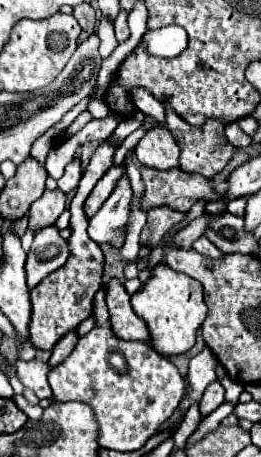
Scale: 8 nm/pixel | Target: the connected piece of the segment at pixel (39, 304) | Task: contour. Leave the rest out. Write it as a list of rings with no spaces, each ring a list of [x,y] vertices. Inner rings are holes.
[[[106,139],[92,155],[80,185],[76,189],[76,195],[68,207],[70,211],[70,227],[72,227],[72,235],[68,239],[70,245],[70,257],[66,261],[66,265],[62,265],[60,269],[56,269],[54,273],[50,273],[46,279],[40,281],[40,285],[36,285],[30,293],[32,293],[32,321],[30,321],[30,341],[34,347],[38,349],[52,349],[68,331],[76,329],[84,319],[88,319],[92,315],[92,299],[94,293],[102,287],[102,267],[104,267],[104,255],[98,243],[94,243],[88,233],[88,219],[84,215],[84,201],[90,195],[90,191],[94,189],[94,185],[98,183],[98,179],[112,167],[112,157],[116,151],[116,143],[112,143],[110,139]]]

